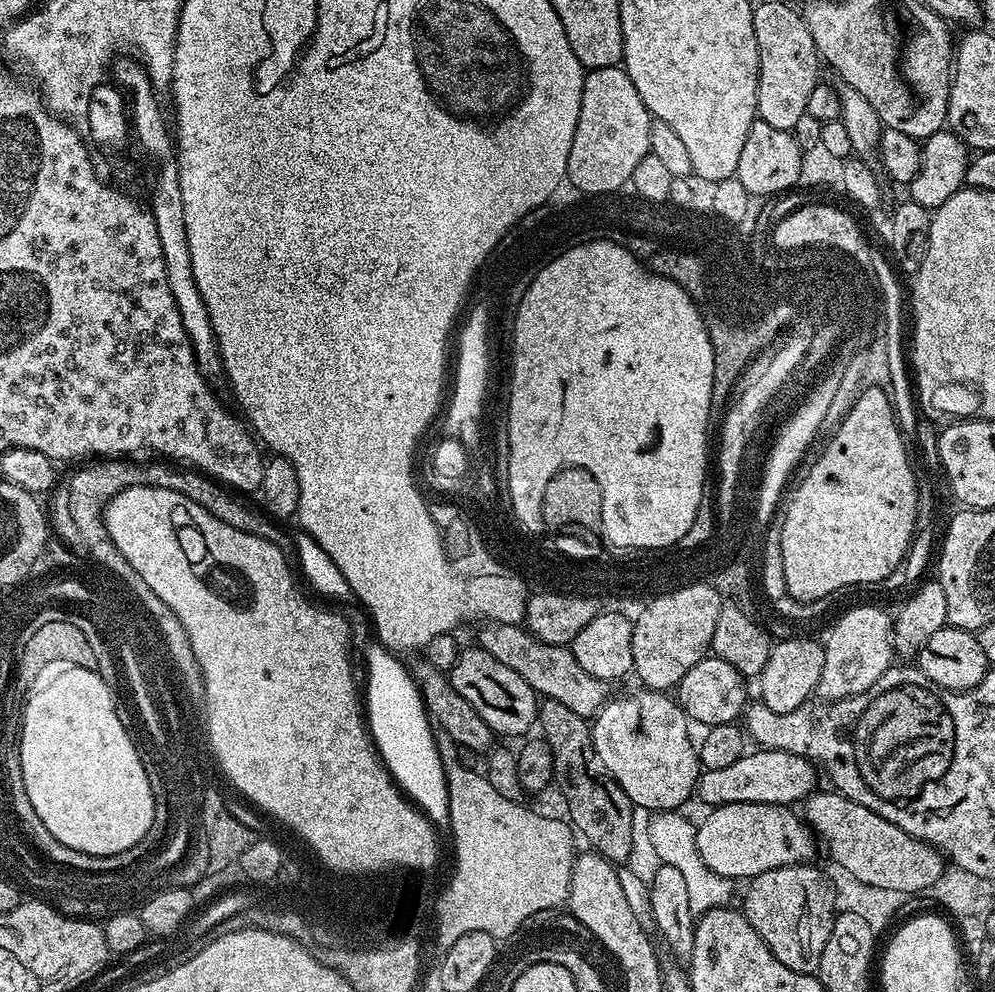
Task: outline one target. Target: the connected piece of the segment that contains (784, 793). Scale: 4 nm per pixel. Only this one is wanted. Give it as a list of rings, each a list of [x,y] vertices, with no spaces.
[[[760,748],[755,751],[749,751],[738,758],[738,762],[722,770],[701,771],[700,779],[696,782],[695,798],[715,806],[738,802],[796,806],[817,791],[818,768],[813,761],[777,748]]]

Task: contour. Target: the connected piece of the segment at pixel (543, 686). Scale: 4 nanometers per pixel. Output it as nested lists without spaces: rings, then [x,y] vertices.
[[[485,623],[480,632],[479,647],[486,650],[486,654],[494,654],[498,662],[510,666],[514,674],[522,674],[526,682],[535,690],[537,697],[562,702],[574,714],[585,718],[595,717],[602,705],[610,699],[609,681],[594,678],[594,674],[586,674],[582,666],[578,666],[578,658],[574,658],[571,647],[562,644],[543,644],[539,638],[533,636],[527,627],[520,624]]]

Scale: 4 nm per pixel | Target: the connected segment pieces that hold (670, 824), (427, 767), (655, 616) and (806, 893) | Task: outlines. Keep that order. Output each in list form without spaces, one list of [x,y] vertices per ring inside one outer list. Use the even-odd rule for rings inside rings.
[[[677,811],[655,813],[650,820],[649,824],[649,842],[651,853],[653,852],[658,856],[656,857],[661,863],[676,866],[681,875],[685,878],[685,885],[688,887],[689,894],[689,907],[693,916],[699,918],[708,913],[709,910],[716,907],[725,907],[731,900],[732,884],[734,884],[731,877],[726,877],[714,874],[701,860],[697,848],[696,828],[690,824],[688,817],[681,815]]]
[[[379,642],[369,643],[363,653],[368,663],[368,696],[366,692],[366,723],[376,742],[384,764],[392,779],[415,807],[428,817],[429,824],[442,830],[449,827],[450,798],[443,764],[433,736],[434,724],[426,701],[416,689],[412,673],[397,653]],[[440,827],[440,828],[439,828]]]
[[[688,588],[680,596],[656,600],[648,612],[638,612],[632,625],[632,672],[645,688],[672,690],[682,674],[709,655],[721,603],[708,588]]]
[[[808,862],[791,864],[751,877],[744,892],[742,911],[782,966],[795,972],[816,974],[820,971],[822,950],[826,950],[838,907],[831,882],[812,867],[816,866]]]

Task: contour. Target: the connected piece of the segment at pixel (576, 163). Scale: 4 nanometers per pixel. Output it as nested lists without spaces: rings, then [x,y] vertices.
[[[620,66],[591,69],[584,77],[582,94],[584,112],[580,112],[576,144],[572,144],[572,180],[580,188],[606,188],[610,194],[616,194],[631,181],[634,166],[652,151],[650,126],[654,117]]]

